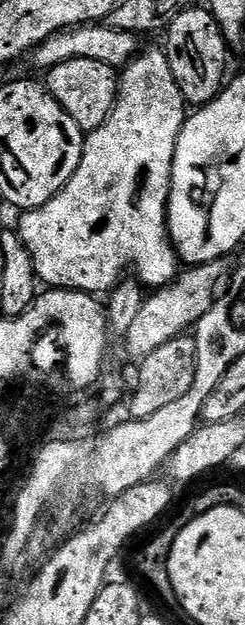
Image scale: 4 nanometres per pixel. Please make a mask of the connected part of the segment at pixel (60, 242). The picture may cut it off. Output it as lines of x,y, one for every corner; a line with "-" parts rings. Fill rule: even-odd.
161,46
154,47
151,51
139,50
132,62
121,68
118,81
118,97
115,99
114,108
111,109
104,125
100,125
95,131
89,132
85,136
80,165
76,169
76,173
72,173
72,177
66,182
64,189
60,189
60,193
56,193
56,197
52,197
52,201
48,201
31,211
22,211
19,214
16,234
22,238
24,249
28,249
28,253
32,257
32,265
36,269
39,280
47,288
86,291
89,295
98,297
101,296
101,291
103,293
113,291
129,272
126,271
129,267
135,271
131,272
136,276
138,282
150,289
169,287
178,278
180,260
177,251
174,250
173,243
170,241
170,225
166,222
166,214
168,213
168,197
170,196
170,182
172,181
172,161
176,157
176,141
187,118
188,104
186,98
180,93
180,85
176,85
176,77
172,77
172,69
168,65
165,50

